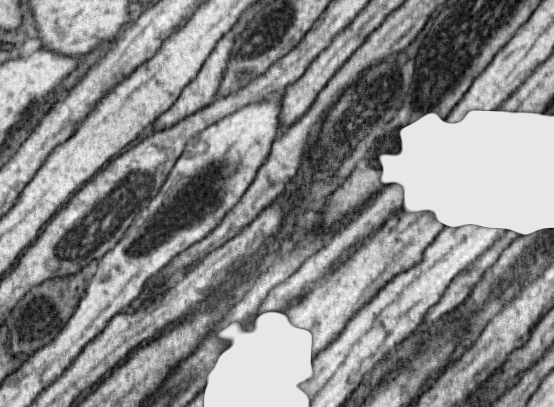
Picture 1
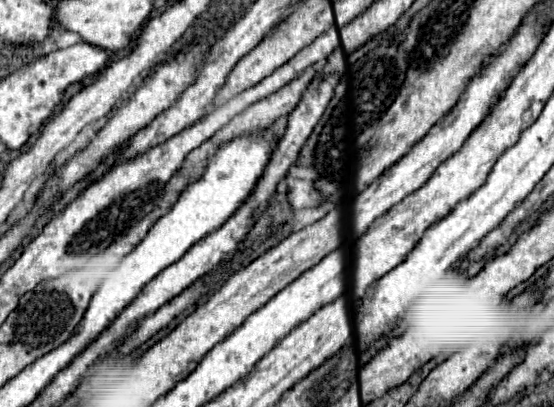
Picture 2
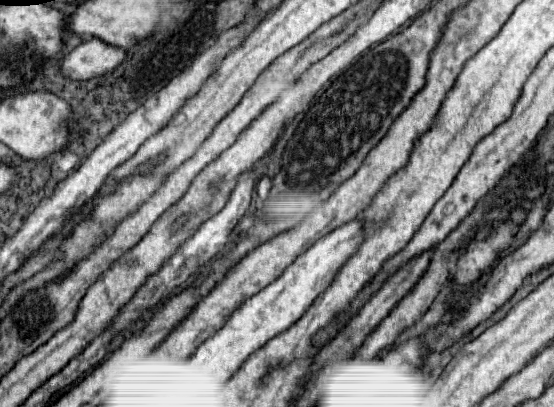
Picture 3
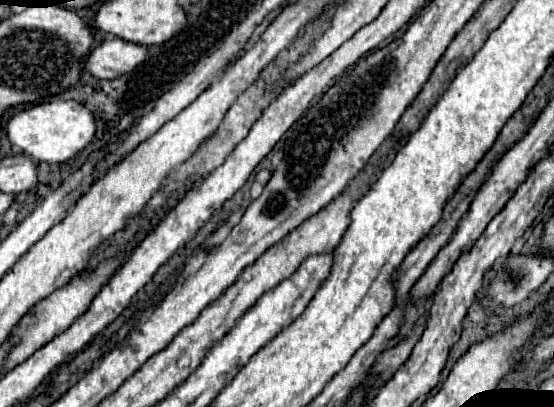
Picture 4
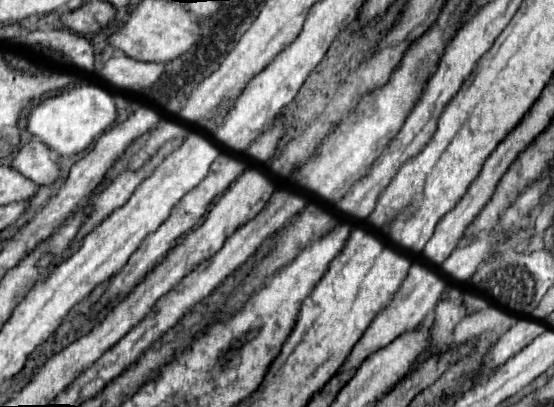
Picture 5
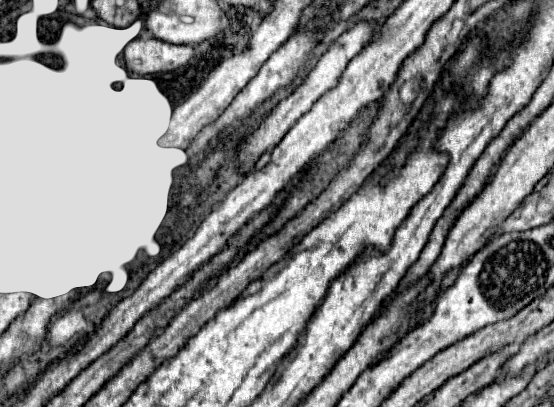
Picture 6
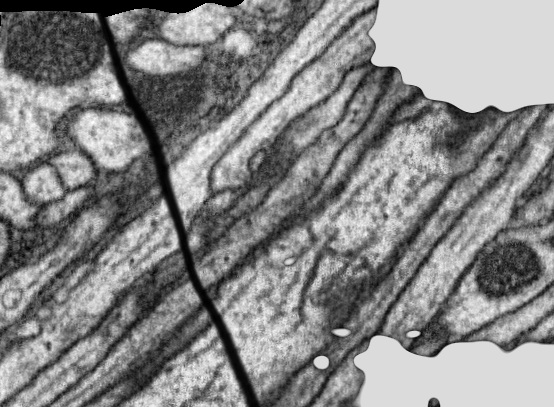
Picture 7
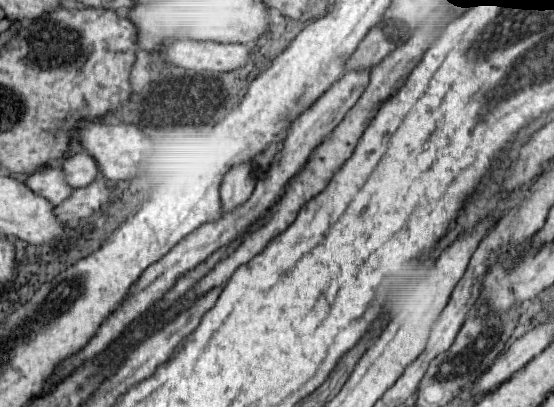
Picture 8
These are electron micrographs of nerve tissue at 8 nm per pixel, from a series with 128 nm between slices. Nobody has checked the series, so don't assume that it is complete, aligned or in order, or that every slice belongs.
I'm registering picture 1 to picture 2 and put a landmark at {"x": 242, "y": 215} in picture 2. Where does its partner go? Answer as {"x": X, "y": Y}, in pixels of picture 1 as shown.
{"x": 223, "y": 218}

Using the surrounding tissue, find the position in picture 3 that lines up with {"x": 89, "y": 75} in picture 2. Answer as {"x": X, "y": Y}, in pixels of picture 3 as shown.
{"x": 79, "y": 77}

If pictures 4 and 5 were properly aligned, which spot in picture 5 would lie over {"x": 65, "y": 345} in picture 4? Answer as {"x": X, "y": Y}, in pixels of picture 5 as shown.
{"x": 69, "y": 338}

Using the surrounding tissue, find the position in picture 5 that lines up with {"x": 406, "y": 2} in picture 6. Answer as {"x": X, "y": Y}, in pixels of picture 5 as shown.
{"x": 403, "y": 9}

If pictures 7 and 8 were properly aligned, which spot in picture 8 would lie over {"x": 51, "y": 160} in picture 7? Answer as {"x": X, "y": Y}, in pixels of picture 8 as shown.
{"x": 40, "y": 163}

